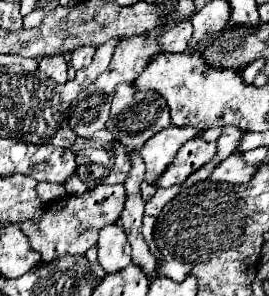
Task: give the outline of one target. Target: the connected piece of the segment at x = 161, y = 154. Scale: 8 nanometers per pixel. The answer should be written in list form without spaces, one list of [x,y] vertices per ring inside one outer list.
[[[170,125],[164,131],[158,131],[144,143],[144,147],[138,151],[138,155],[146,163],[146,181],[156,183],[156,179],[168,169],[168,163],[176,157],[176,151],[188,141],[202,137],[202,129],[198,127],[176,127]]]

